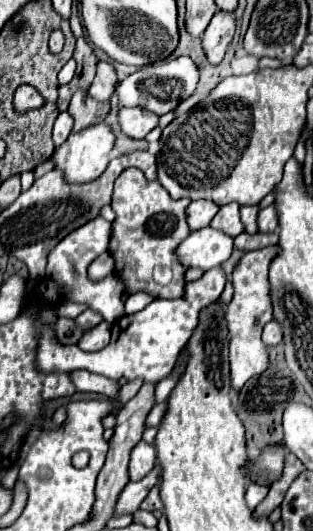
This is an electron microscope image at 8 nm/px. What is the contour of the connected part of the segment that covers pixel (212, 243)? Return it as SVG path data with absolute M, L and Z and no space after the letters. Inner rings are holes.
M204 227L198 231L192 231L188 239L182 241L178 247L178 255L186 267L198 267L198 269L212 269L222 265L232 255L234 239L228 237L224 231Z

